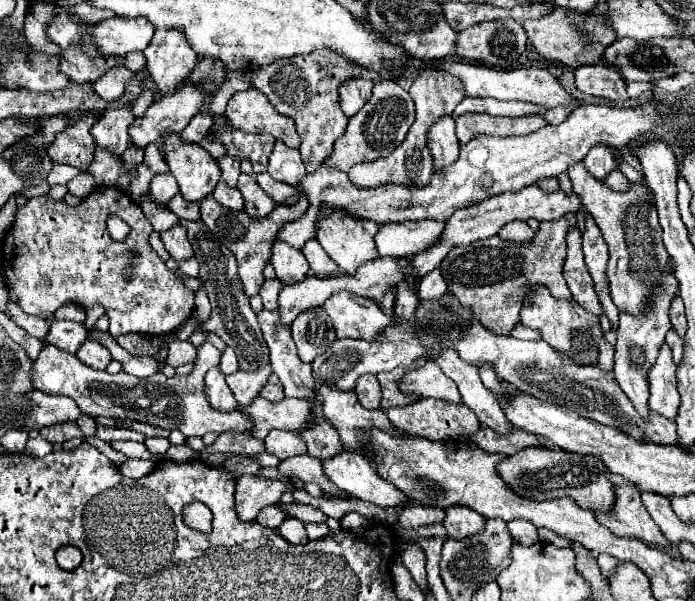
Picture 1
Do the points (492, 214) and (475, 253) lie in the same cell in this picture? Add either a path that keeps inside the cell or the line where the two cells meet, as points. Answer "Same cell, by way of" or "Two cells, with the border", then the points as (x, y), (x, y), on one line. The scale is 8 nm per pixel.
Two cells, with the border (458, 248), (460, 246), (467, 246), (468, 244), (474, 243), (475, 241), (488, 239), (489, 237), (498, 234)

